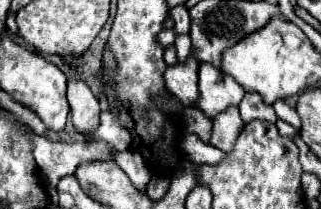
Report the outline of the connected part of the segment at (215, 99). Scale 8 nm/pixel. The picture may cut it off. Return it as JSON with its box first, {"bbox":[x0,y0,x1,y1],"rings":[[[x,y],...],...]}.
{"bbox":[197,62,245,118],"rings":[[[201,62],[197,106],[205,112],[205,116],[215,118],[225,108],[237,106],[243,96],[245,90],[233,78],[227,78],[219,68],[211,66],[209,62]]]}

